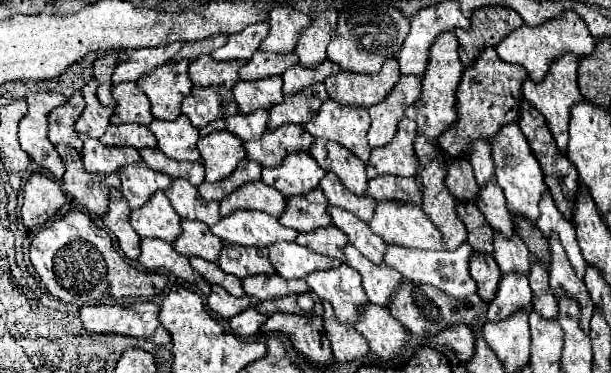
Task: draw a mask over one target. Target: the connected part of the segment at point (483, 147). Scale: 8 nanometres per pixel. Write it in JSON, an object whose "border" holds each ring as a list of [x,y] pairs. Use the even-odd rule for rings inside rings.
{"border":[[[482,138],[474,140],[470,144],[470,164],[474,168],[474,174],[476,174],[476,180],[480,186],[484,186],[492,176],[494,176],[494,162],[490,158],[490,144]]]}

